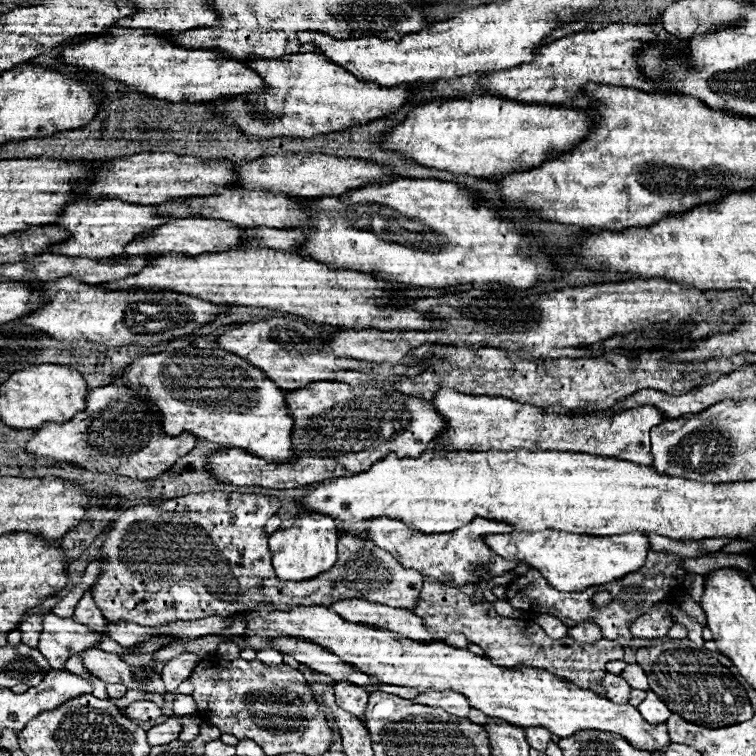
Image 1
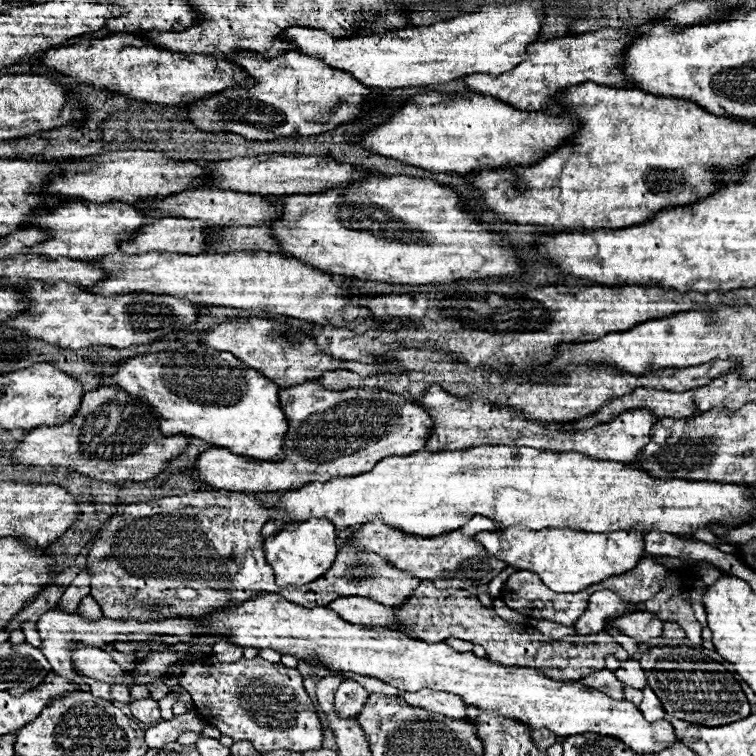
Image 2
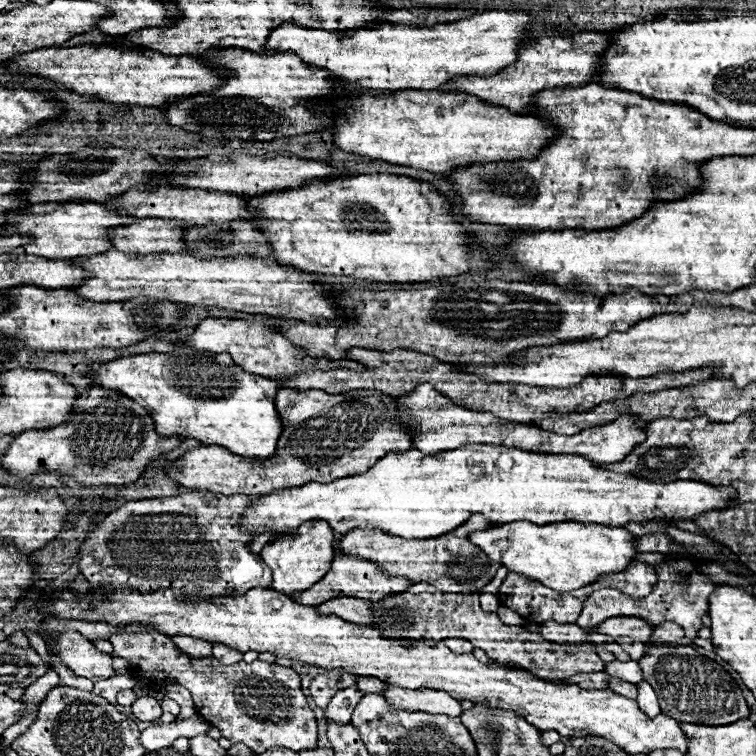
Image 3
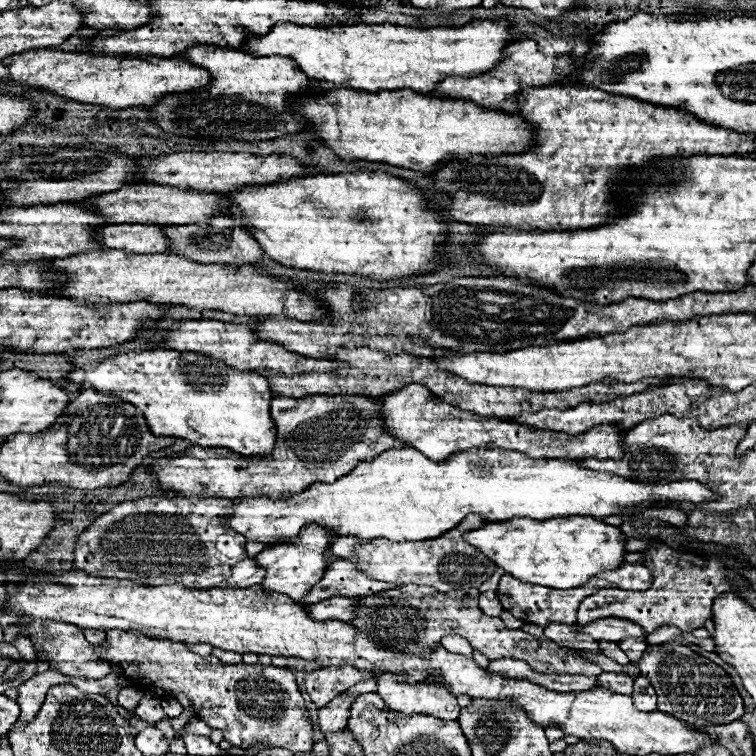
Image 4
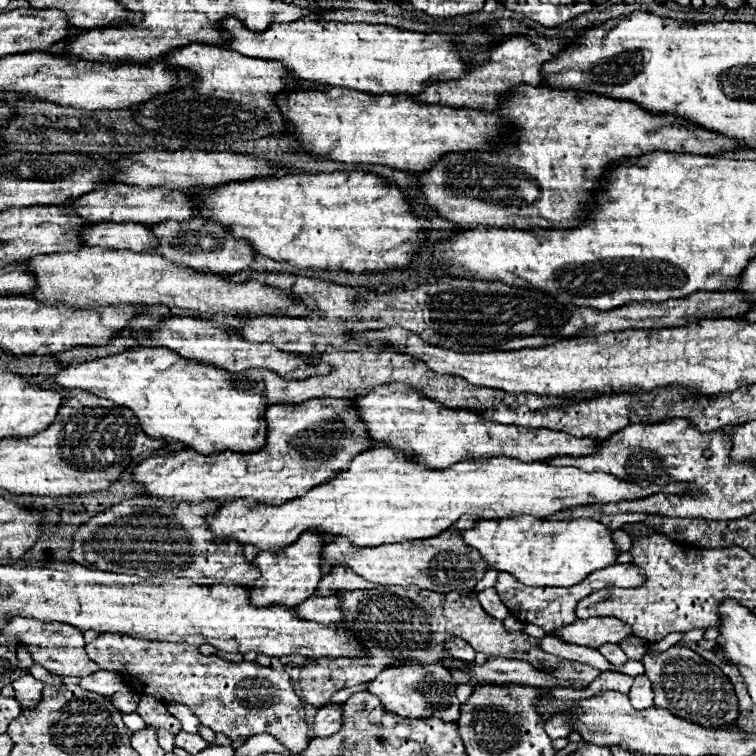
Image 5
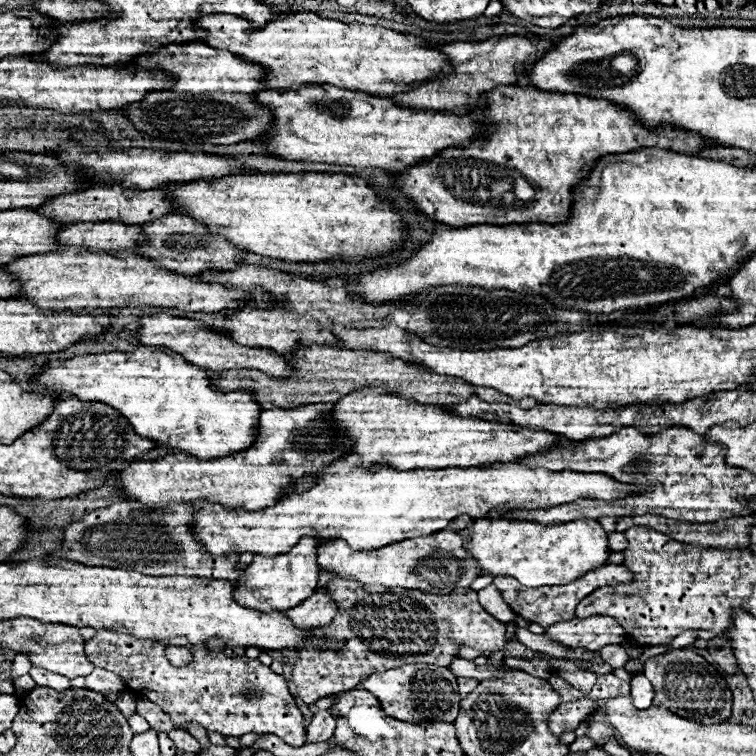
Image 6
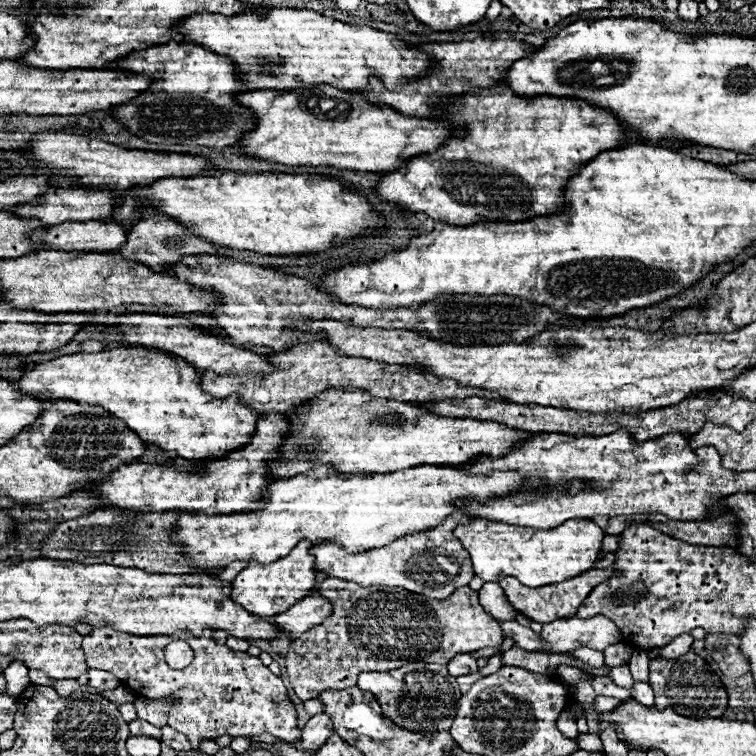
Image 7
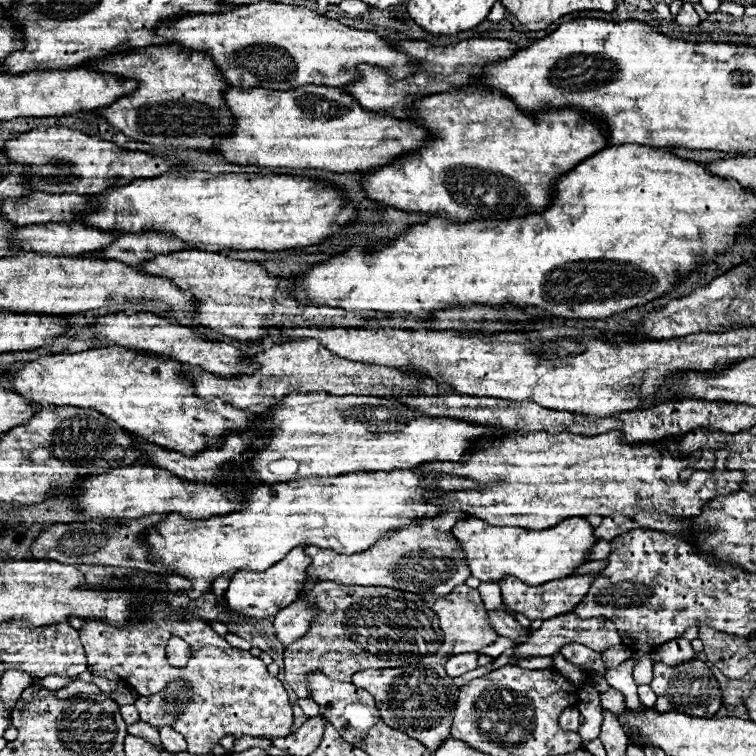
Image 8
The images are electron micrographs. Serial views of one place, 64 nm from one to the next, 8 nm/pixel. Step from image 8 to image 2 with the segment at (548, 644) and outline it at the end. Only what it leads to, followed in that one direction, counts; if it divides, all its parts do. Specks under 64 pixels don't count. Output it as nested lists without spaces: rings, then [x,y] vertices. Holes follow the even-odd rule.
[[[634,612],[630,616],[624,616],[624,618],[618,618],[616,622],[616,628],[634,638],[636,642],[646,642],[650,638],[658,638],[662,636],[662,630],[664,630],[664,620],[654,620],[652,612]]]

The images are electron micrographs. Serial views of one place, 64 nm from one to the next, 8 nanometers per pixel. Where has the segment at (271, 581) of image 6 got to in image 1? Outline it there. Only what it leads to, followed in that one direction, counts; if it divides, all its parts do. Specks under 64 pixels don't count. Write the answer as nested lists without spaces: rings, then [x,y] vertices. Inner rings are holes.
[[[306,512],[282,522],[282,526],[270,536],[272,564],[280,580],[310,580],[336,562],[336,542],[338,542],[338,526],[330,516],[322,516],[318,512]]]

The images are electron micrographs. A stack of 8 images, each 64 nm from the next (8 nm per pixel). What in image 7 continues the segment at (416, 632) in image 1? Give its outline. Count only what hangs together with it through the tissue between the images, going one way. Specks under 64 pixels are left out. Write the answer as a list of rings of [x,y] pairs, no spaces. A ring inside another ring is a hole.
[[[318,592],[306,596],[306,600],[300,600],[294,604],[294,608],[288,608],[286,612],[276,616],[276,624],[282,628],[288,638],[296,640],[300,634],[308,632],[310,628],[322,624],[332,614],[332,604],[318,596]]]

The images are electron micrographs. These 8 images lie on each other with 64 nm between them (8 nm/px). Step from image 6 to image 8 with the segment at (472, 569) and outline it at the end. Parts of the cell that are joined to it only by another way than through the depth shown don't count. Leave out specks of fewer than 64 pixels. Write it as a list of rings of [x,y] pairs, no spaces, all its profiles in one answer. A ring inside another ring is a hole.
[[[444,512],[438,518],[396,530],[388,540],[380,540],[366,552],[352,556],[344,556],[326,548],[308,546],[306,554],[312,558],[312,564],[308,566],[308,576],[318,580],[334,580],[348,586],[388,586],[402,592],[446,596],[470,578],[462,546],[458,544],[458,540],[454,540],[454,536],[450,536],[450,528],[458,520],[466,518],[468,514],[462,512]]]

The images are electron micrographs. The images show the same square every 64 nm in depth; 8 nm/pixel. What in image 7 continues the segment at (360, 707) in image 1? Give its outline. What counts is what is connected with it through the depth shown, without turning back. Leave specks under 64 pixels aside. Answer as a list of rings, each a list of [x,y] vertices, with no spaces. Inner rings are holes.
[[[316,714],[302,728],[302,740],[298,744],[292,744],[292,746],[302,748],[302,750],[314,750],[314,748],[322,746],[330,738],[330,732],[334,732],[330,716]]]

